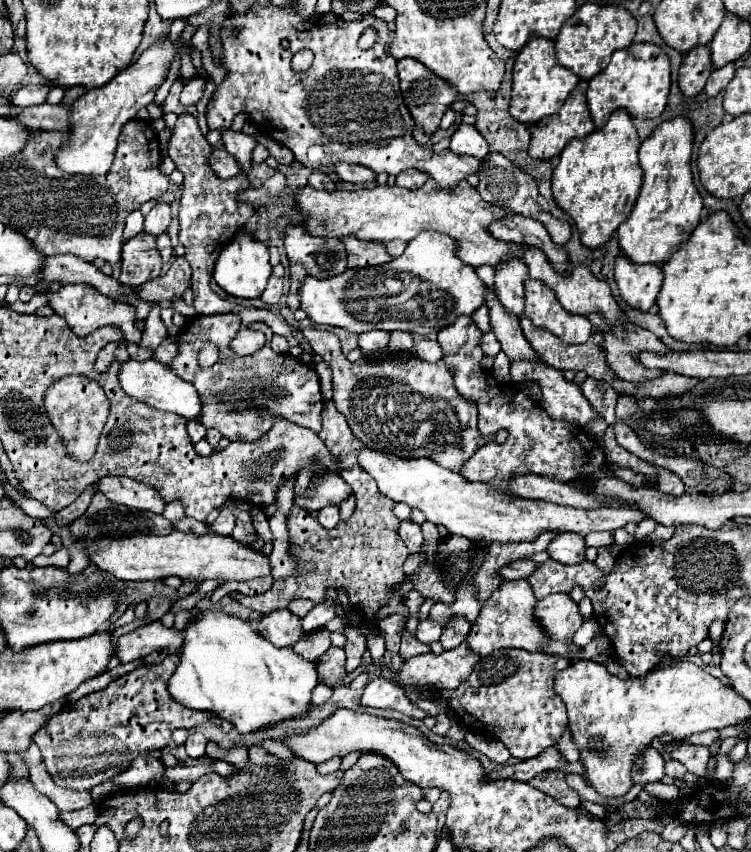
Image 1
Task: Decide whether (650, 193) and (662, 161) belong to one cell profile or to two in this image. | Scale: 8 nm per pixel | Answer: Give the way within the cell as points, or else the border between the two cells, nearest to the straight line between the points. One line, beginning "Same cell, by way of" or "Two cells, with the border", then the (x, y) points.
Same cell, by way of (649, 163)

